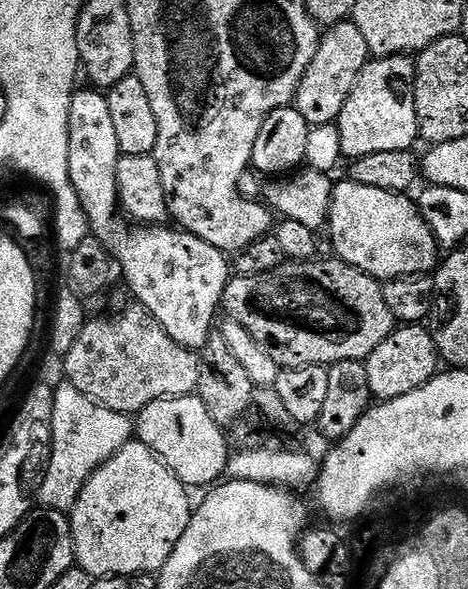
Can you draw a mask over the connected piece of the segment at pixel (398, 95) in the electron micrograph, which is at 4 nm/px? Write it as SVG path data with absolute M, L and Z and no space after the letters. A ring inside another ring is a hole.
M394 54L388 58L372 57L361 68L345 108L341 108L338 128L344 159L354 160L373 152L409 150L420 141L415 107L415 63L407 54Z

